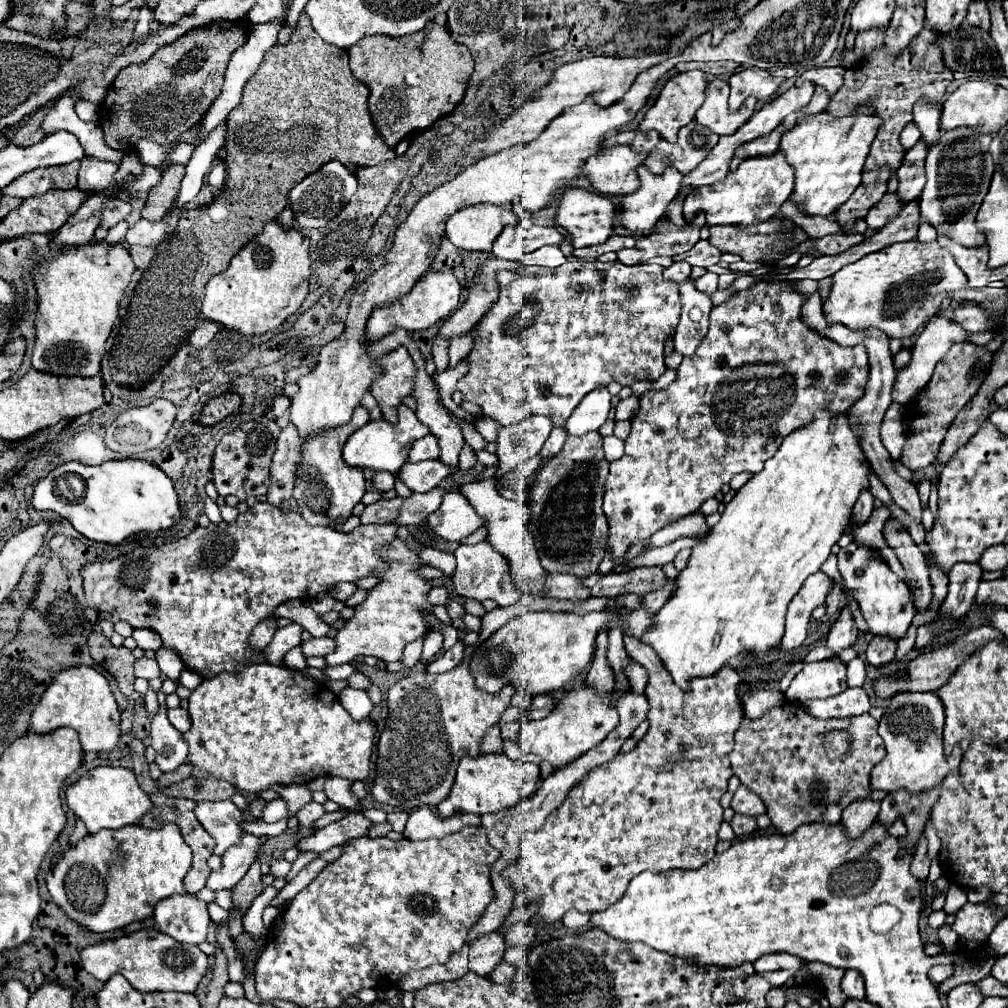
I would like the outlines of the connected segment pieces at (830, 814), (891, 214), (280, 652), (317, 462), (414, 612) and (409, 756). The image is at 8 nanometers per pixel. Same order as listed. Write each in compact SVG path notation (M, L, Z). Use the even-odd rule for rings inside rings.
M785 702L781 708L773 708L773 712L765 712L761 720L749 720L743 716L741 728L735 734L735 748L729 754L733 774L751 788L757 796L761 796L767 814L773 822L773 826L781 834L791 834L797 826L809 824L809 822L831 822L837 824L841 820L841 812L855 800L867 798L871 794L869 790L869 774L871 768L885 756L883 740L877 734L877 720L869 714L853 716L853 718L841 718L841 720L819 720L807 714L799 704ZM831 732L847 732L845 748L841 748L837 742L831 744L827 736Z
M887 192L865 216L865 222L871 230L881 230L883 226L887 226L899 212L901 208L907 204L907 200L901 200L901 196L897 196L897 192Z
M289 624L285 628L279 628L273 636L273 640L269 642L269 646L265 648L265 656L267 656L267 662L273 662L273 664L283 664L283 656L301 644L301 626L299 624Z
M357 406L357 412L353 412L353 420L341 428L331 428L329 432L317 432L313 440L301 440L301 462L297 464L297 480L293 488L293 498L299 504L301 516L313 524L313 526L335 526L343 524L351 512L353 506L361 502L365 494L365 476L361 468L353 468L345 464L341 450L347 438L369 422L369 410L363 406Z
M397 538L395 542L385 546L385 560L389 560L389 568L373 572L373 576L379 578L379 584L369 590L367 598L355 608L355 614L337 632L337 648L329 656L325 656L327 666L339 666L351 662L357 656L375 656L383 662L395 662L401 658L403 648L409 642L429 632L425 612L433 612L433 604L427 600L431 580L425 580L417 574L417 570L423 566L419 548L409 540Z
M475 646L465 650L463 662L445 672L411 672L401 678L387 694L389 716L379 738L377 778L371 794L377 802L401 810L437 806L449 794L455 768L463 756L479 756L483 734L495 726L511 704L515 686L505 686L499 694L485 694L475 686L469 658Z

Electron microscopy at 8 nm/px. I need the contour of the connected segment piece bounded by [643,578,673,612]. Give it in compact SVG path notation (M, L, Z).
M667 578L667 584L657 588L657 592L649 592L649 596L643 598L643 606L649 612L659 612L665 604L665 600L669 600L669 596L673 596L673 580Z

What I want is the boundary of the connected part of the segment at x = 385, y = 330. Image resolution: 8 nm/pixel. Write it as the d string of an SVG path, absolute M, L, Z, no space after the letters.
M429 268L421 276L421 280L417 280L417 284L411 288L411 292L397 298L393 304L375 308L371 312L371 316L367 320L367 338L375 342L381 336L389 334L393 328L405 328L409 332L431 328L433 324L447 318L451 314L451 310L457 308L459 290L461 290L459 282L457 282L457 278L455 278L455 274L451 270L433 270L433 268Z

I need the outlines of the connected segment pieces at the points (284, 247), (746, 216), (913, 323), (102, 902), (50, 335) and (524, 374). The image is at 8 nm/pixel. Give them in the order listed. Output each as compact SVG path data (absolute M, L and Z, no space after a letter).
M269 220L263 232L231 258L229 268L207 282L201 314L241 334L265 334L279 328L287 316L301 308L307 284L309 240L299 230L285 230L277 220Z
M775 152L773 156L749 158L739 164L737 172L729 172L721 182L697 188L693 194L685 198L683 214L687 220L691 220L699 210L703 210L709 226L715 224L749 226L771 220L775 212L781 208L781 204L789 200L791 194L793 194L793 168L787 164L781 152Z
M919 240L899 242L885 246L877 252L871 252L863 256L861 260L843 266L837 274L833 274L833 290L829 298L823 302L823 312L829 322L841 322L843 326L849 326L851 330L865 330L865 328L879 328L889 338L911 338L919 328L927 324L931 316L937 316L941 310L941 302L945 296L949 296L955 290L967 288L965 274L961 268L957 268L957 262L953 260L953 254L943 248L939 242L923 244Z
M131 824L121 830L101 830L95 834L87 834L81 842L77 842L77 846L69 846L65 852L57 854L53 858L51 876L47 876L47 888L55 904L59 904L59 908L69 918L89 928L91 932L109 932L149 918L159 900L173 894L183 894L183 874L177 870L177 862L187 860L191 860L191 848L185 844L177 824L165 824L157 830Z
M91 240L89 244L63 248L57 256L39 262L31 274L37 290L37 314L35 314L35 346L31 364L35 370L51 372L57 376L95 376L101 370L101 358L105 354L105 342L117 320L119 300L135 272L135 264L129 252L121 244L107 244L105 240Z
M573 260L565 262L561 266L553 268L536 267L536 276L523 276L519 272L497 272L499 282L499 300L493 304L493 308L483 316L483 320L477 324L477 336L475 336L475 348L469 354L471 360L471 372L457 382L457 390L463 392L467 402L473 402L481 408L483 416L495 420L499 426L513 426L521 424L525 418L535 414L545 414L553 418L553 426L565 426L567 418L573 414L577 404L587 396L591 390L607 386L611 382L619 382L621 386L631 386L637 378L639 380L657 380L667 368L663 362L663 344L667 336L671 336L677 328L679 314L681 314L681 302L679 302L679 288L675 282L663 278L663 268L657 264L637 264L637 266L625 266L621 262L601 262L601 260Z

